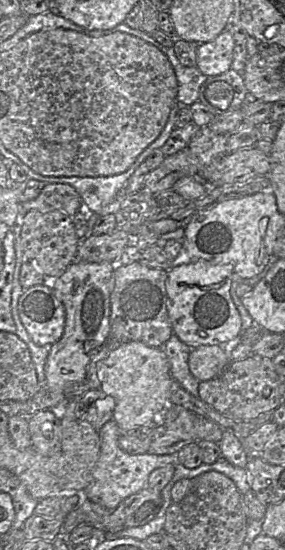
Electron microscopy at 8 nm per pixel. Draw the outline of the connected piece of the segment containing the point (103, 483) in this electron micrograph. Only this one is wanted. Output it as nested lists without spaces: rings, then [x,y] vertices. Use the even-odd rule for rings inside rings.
[[[112,419],[106,422],[98,432],[101,441],[100,454],[92,471],[91,482],[84,489],[84,492],[91,502],[100,504],[108,510],[114,510],[129,496],[148,488],[148,477],[153,470],[168,464],[176,465],[179,463],[177,454],[144,453],[131,455],[126,453],[118,445],[122,431]]]

